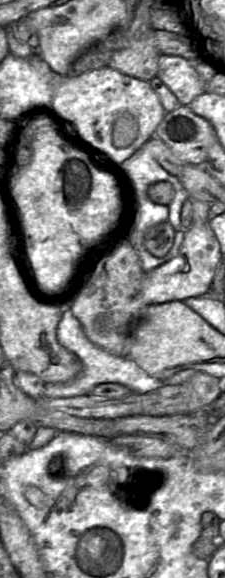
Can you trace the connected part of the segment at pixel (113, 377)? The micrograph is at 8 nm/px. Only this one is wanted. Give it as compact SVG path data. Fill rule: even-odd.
M69 308L64 311L59 322L57 328L57 340L63 347L74 353L80 359L82 370L76 378L69 382L45 384L43 397L47 398L70 398L89 395L95 386L106 383L121 384L131 389L133 393L145 394L149 391L160 388L163 385L181 384L196 373L196 370L185 369L177 372L164 381L150 376L129 357L112 355L93 344L85 335L81 323L72 314Z

